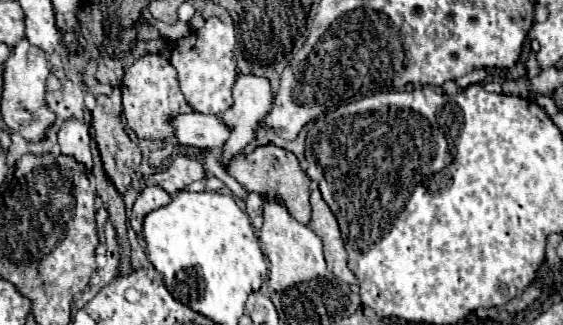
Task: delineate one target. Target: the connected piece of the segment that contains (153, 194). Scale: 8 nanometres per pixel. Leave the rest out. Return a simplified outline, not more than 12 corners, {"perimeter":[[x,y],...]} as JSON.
{"perimeter":[[158,186],[144,188],[134,202],[130,226],[142,242],[148,212],[166,206],[170,194]]}

